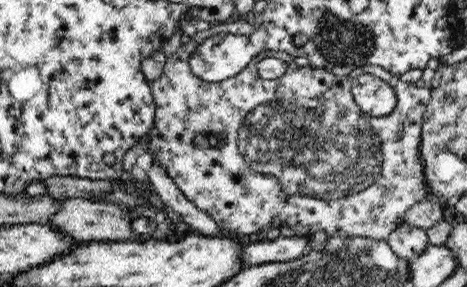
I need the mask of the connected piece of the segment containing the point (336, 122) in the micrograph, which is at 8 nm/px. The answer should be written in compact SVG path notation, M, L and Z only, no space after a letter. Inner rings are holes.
M235 18L232 21L229 22L220 22L215 23L211 25L211 28L202 32L196 33L194 37L188 41L184 46L180 47L179 51L177 53L174 53L174 55L170 55L170 57L167 57L165 62L165 67L162 75L158 77L158 79L154 79L151 81L151 93L154 99L154 104L157 109L154 111L154 121L152 121L152 124L150 125L150 129L146 131L146 135L142 137L142 139L138 139L136 141L136 144L140 143L142 140L146 144L146 153L151 157L153 160L152 165L158 165L163 168L163 171L166 171L166 174L174 180L174 184L176 184L176 188L178 190L182 191L182 194L198 208L198 210L206 212L216 223L218 224L218 227L222 229L224 232L226 232L230 236L240 237L244 239L258 239L260 236L260 233L263 233L266 229L266 227L272 222L272 219L275 217L280 219L281 223L284 223L288 227L292 228L295 231L296 236L302 236L302 237L309 237L313 233L318 233L318 231L323 231L326 239L330 238L344 238L344 240L352 240L354 238L370 238L372 240L386 240L388 241L389 235L391 231L394 231L396 227L400 223L402 223L402 219L405 217L405 213L412 207L415 203L421 202L424 199L430 199L431 201L435 201L434 199L428 198L428 190L426 190L426 184L424 184L425 180L425 168L422 162L422 158L420 158L420 154L418 154L418 137L420 136L420 129L422 129L422 115L424 113L424 110L426 110L427 104L430 102L431 99L431 89L426 89L426 87L415 87L414 83L412 82L402 82L401 80L398 80L396 76L392 75L392 73L389 73L388 71L385 71L384 69L381 69L378 66L364 66L364 67L358 67L357 69L354 69L349 75L346 76L336 76L332 73L328 72L327 70L316 68L316 67L298 67L296 63L294 62L294 59L290 55L280 55L280 58L286 62L286 65L288 66L288 69L282 77L276 80L262 80L257 75L257 64L265 59L267 56L270 56L271 53L268 51L262 51L261 53L258 53L252 60L249 65L246 65L242 69L242 72L239 75L236 75L235 77L232 77L230 79L216 82L216 83L210 83L202 81L200 78L196 78L191 71L190 68L190 57L194 55L194 51L196 51L196 48L200 47L206 39L210 39L210 37L216 37L218 35L226 35L228 33L234 34L234 35L243 35L244 37L248 37L252 35L254 32L254 26L252 23L247 23L245 18ZM363 74L370 74L374 75L376 77L382 78L388 85L390 85L390 88L396 93L397 98L397 105L394 111L390 111L388 115L382 115L382 117L374 117L370 115L369 113L366 113L362 111L362 109L358 106L358 103L355 103L355 100L353 99L353 94L351 93L351 85L353 84L354 79L356 77L363 75Z

